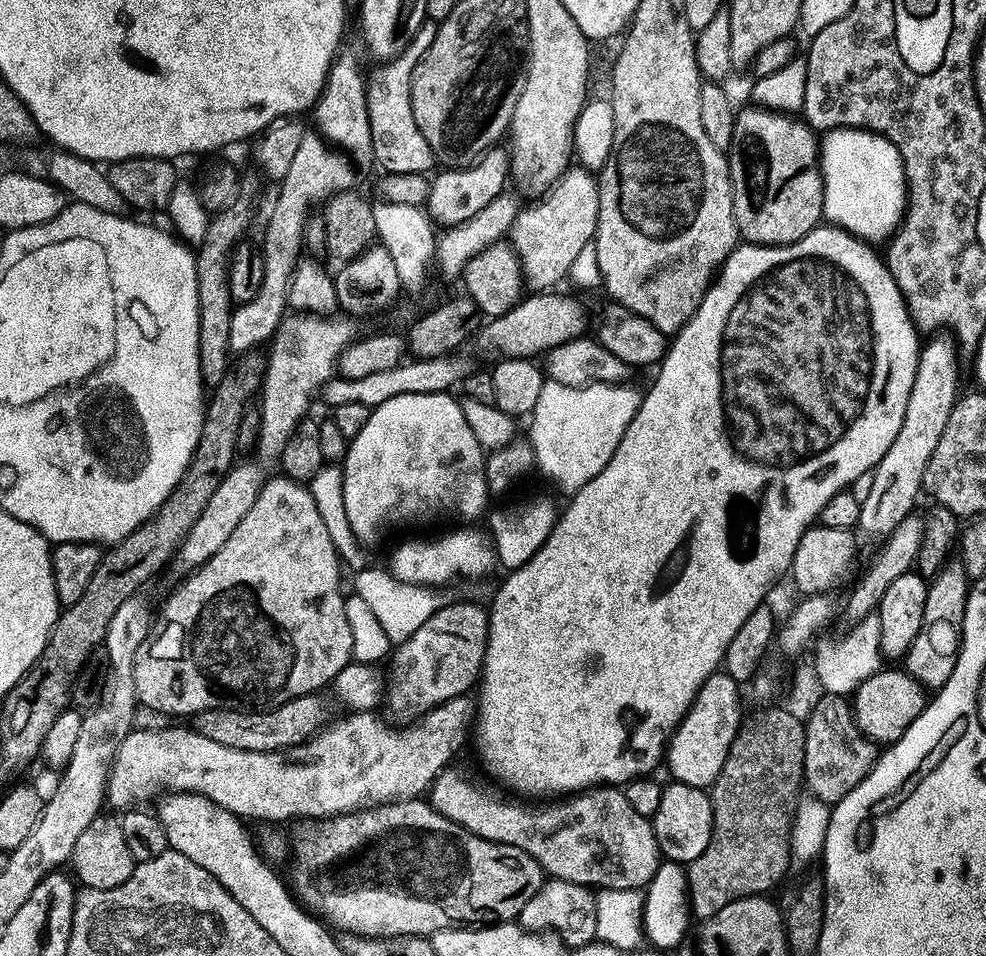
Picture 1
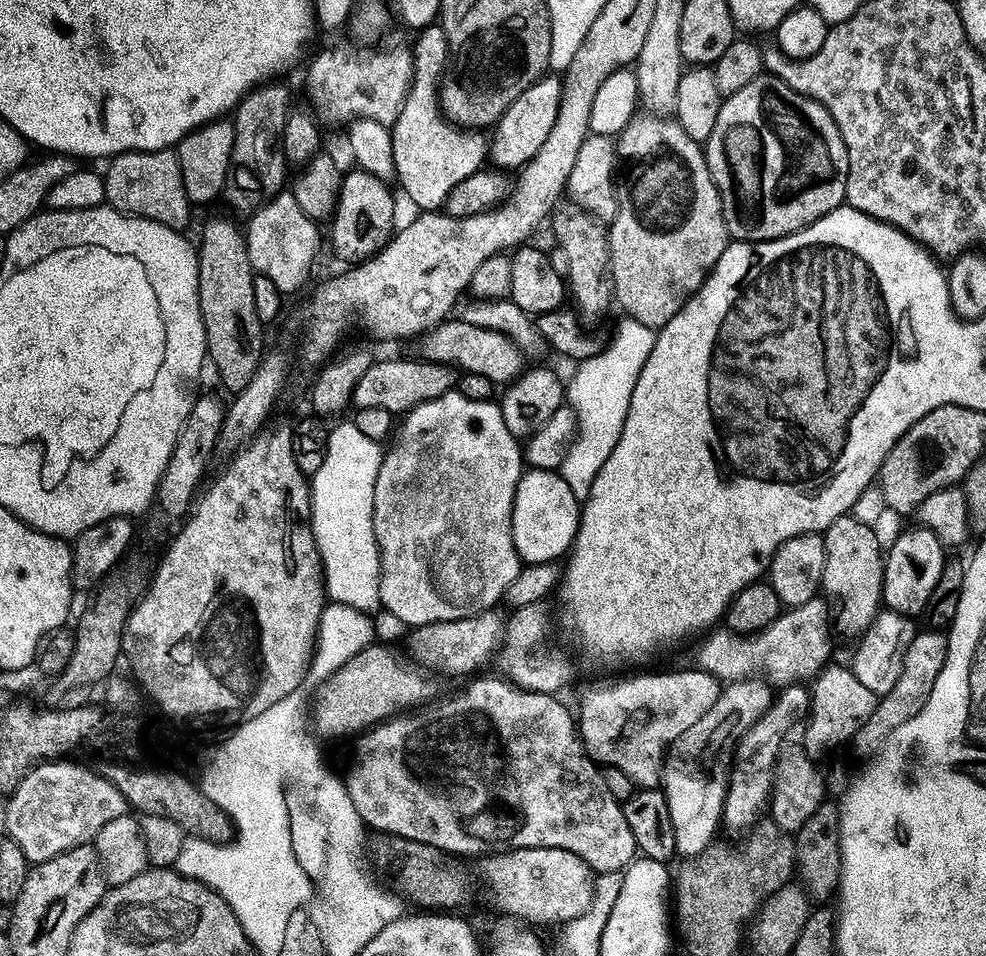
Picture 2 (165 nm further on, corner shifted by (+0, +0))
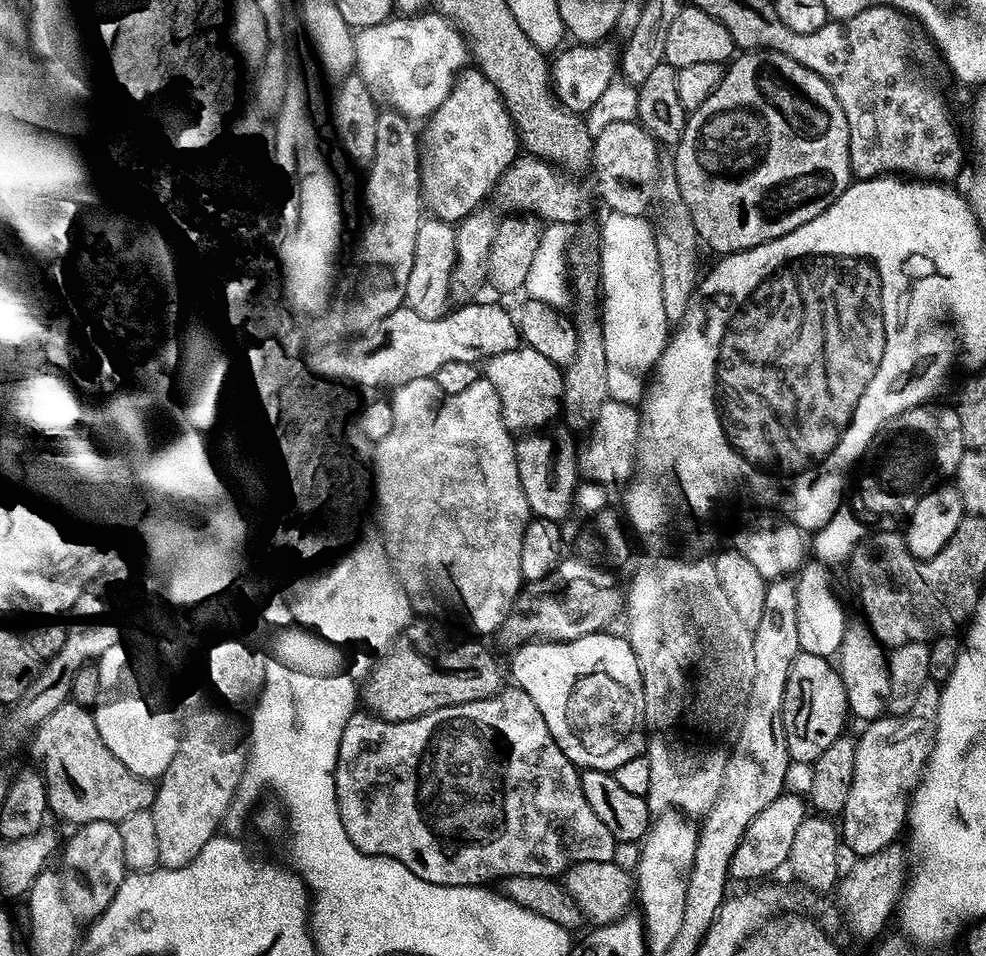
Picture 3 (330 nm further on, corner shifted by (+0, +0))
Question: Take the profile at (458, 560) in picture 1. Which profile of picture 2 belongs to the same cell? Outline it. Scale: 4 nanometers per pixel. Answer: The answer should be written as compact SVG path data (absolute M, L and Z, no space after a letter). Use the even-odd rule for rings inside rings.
M453 390L434 398L430 402L422 402L414 406L403 417L404 425L399 425L392 449L383 453L378 478L374 482L374 538L378 542L380 555L380 608L396 617L402 618L406 626L433 624L434 622L454 622L467 616L479 616L497 607L503 601L506 590L518 578L522 567L520 555L516 553L512 537L512 503L518 490L521 472L526 464L522 459L522 444L517 436L506 430L506 422L502 422L502 410L499 403L470 402L470 398L462 398L458 390Z

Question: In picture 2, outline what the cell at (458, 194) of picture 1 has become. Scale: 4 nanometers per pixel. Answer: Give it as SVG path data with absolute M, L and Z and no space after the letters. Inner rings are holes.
M545 74L540 79L535 80L502 114L502 118L491 129L490 143L488 145L488 156L497 169L519 170L542 150L542 142L550 135L550 130L554 130L554 122L558 118L560 109L560 99L564 94L564 86L561 77L556 74Z

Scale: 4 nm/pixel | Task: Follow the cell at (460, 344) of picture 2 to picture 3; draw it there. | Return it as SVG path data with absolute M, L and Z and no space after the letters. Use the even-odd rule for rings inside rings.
M521 346L506 350L506 354L490 357L486 361L486 378L500 393L502 414L509 433L527 434L543 429L561 415L564 403L564 374L561 365L550 362L550 358L538 354L538 350Z

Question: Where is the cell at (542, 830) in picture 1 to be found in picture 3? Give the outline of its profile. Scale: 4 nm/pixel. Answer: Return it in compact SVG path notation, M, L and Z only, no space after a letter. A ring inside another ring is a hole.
M515 686L505 687L496 695L478 702L462 702L454 706L446 706L442 710L434 710L425 716L419 716L406 722L390 722L373 716L364 710L353 712L346 730L342 732L336 763L336 809L342 818L342 826L346 826L346 834L350 834L350 842L371 856L385 856L391 860L402 862L406 870L410 870L418 878L438 886L484 886L488 880L499 881L506 876L530 874L531 876L563 877L564 873L578 862L610 862L615 858L618 843L614 834L606 828L606 822L594 814L590 802L586 800L582 782L581 769L572 764L558 746L558 742L548 727L542 710L534 704L534 698Z

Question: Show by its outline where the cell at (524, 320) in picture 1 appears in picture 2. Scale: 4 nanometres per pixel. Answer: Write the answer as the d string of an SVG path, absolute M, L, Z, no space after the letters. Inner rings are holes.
M423 358L415 359L377 359L370 366L370 370L366 370L362 378L358 378L358 386L354 386L352 404L357 409L390 410L393 414L407 414L414 406L422 402L430 402L442 394L453 391L458 376L449 365L431 364Z

